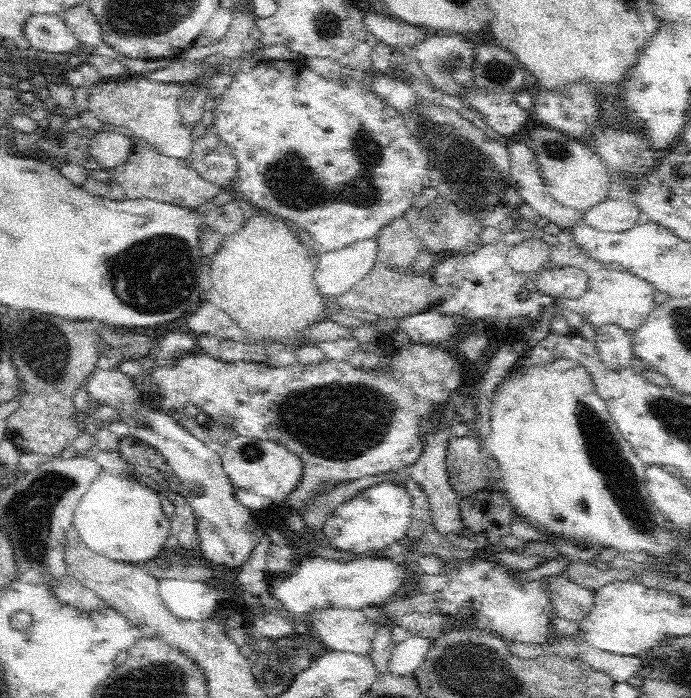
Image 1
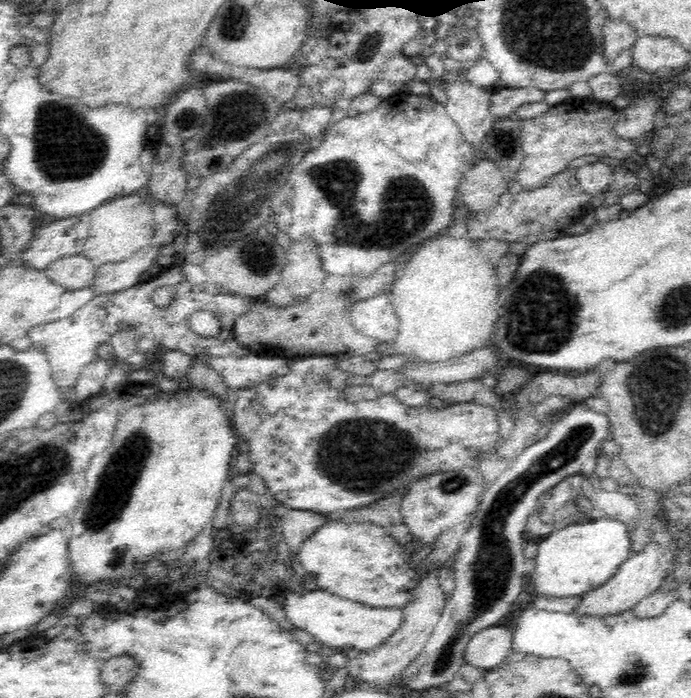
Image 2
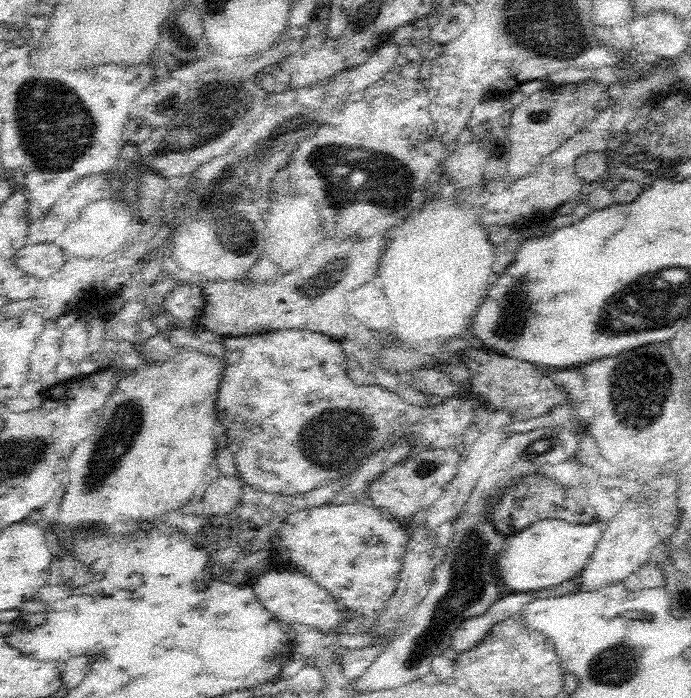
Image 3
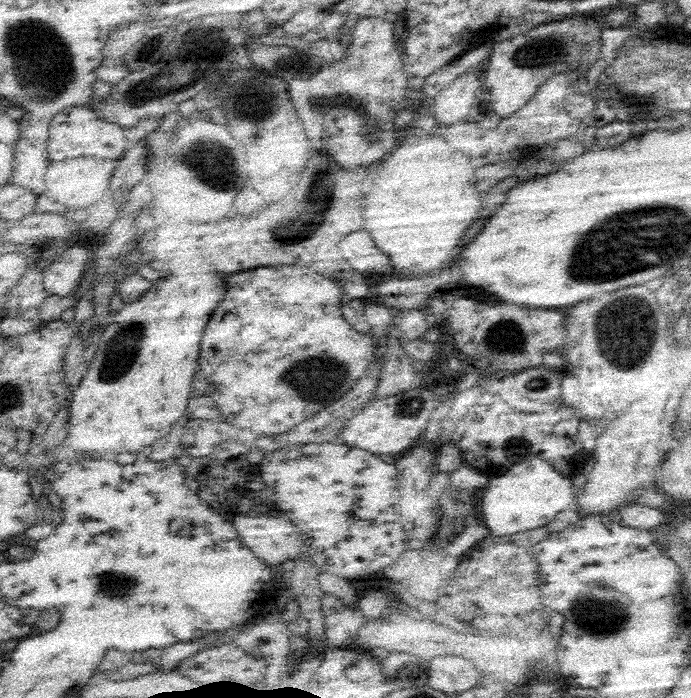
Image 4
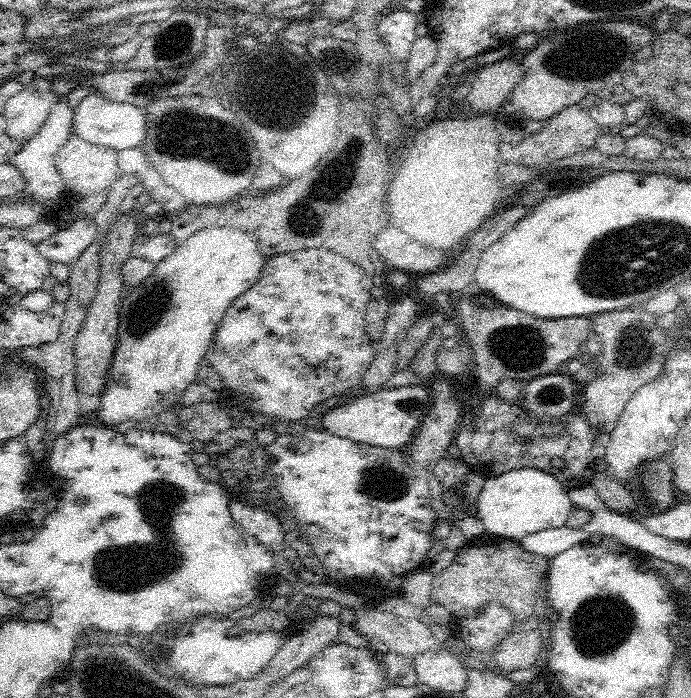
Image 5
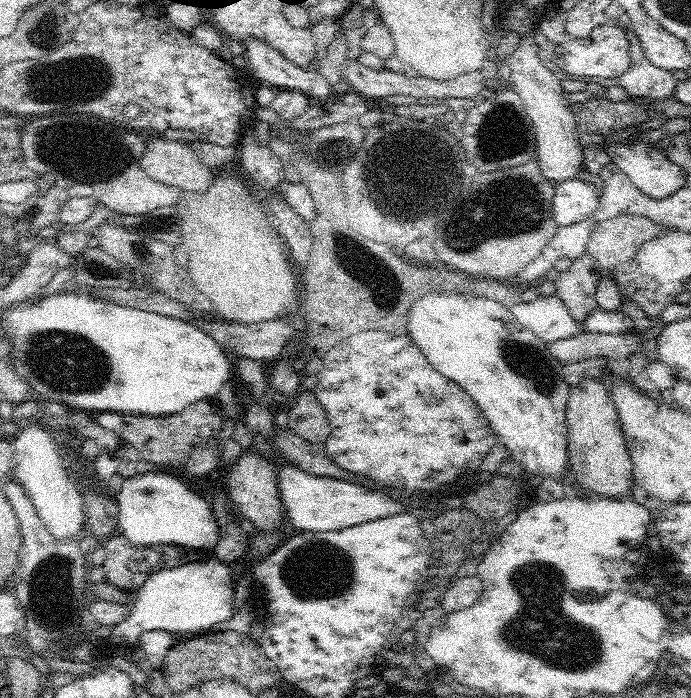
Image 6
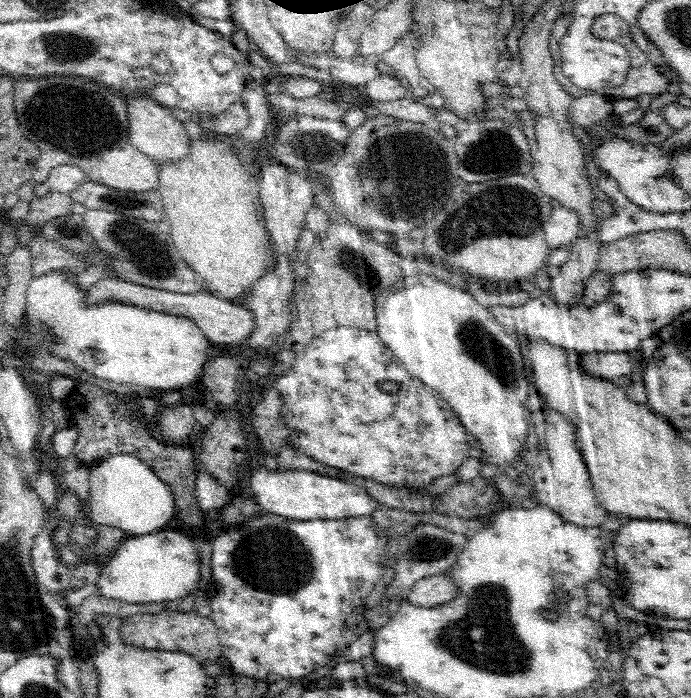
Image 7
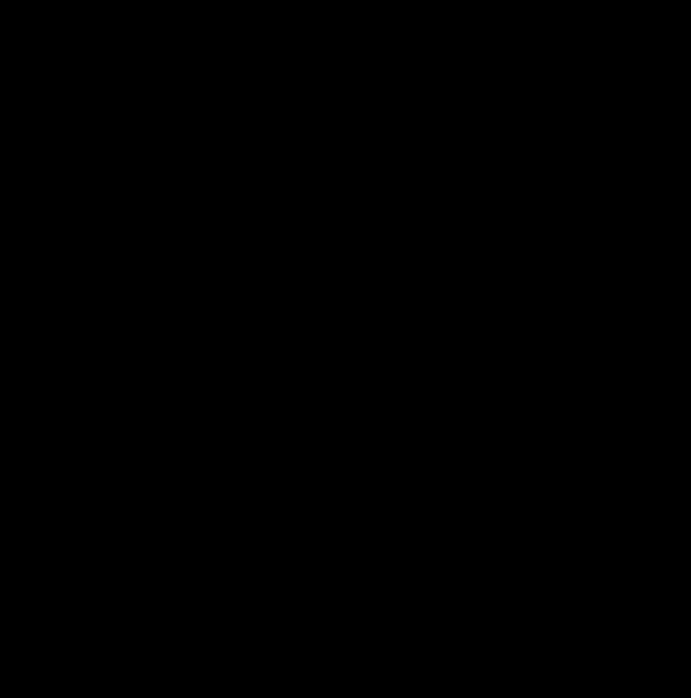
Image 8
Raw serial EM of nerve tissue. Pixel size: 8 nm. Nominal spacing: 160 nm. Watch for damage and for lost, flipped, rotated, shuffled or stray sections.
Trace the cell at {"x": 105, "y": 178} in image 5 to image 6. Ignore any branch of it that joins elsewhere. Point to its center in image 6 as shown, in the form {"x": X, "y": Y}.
{"x": 612, "y": 242}

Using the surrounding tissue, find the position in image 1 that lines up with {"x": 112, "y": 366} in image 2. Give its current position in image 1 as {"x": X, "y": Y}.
{"x": 590, "y": 313}

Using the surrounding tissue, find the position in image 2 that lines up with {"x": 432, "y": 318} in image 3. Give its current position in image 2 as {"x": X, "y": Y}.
{"x": 449, "y": 330}

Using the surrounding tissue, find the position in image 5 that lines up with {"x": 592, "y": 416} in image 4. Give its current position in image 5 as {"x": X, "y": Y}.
{"x": 599, "y": 424}

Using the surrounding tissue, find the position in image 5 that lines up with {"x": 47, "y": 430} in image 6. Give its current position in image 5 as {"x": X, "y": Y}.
{"x": 648, "y": 329}

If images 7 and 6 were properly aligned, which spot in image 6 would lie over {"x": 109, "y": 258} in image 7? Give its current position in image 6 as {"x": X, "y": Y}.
{"x": 124, "y": 284}

